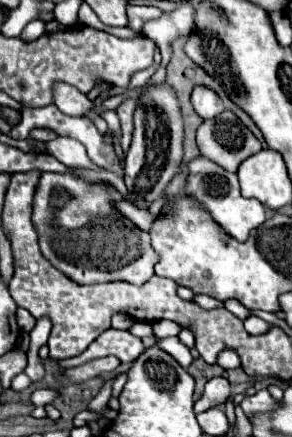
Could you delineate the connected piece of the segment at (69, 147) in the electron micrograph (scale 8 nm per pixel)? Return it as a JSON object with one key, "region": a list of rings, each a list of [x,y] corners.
{"region":[[[55,138],[51,142],[45,142],[47,144],[47,152],[51,156],[55,156],[59,162],[63,162],[65,166],[77,166],[77,168],[93,168],[93,170],[103,170],[99,166],[95,166],[85,148],[77,142],[77,140],[71,140],[71,138]]]}

